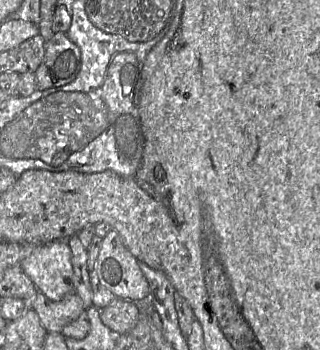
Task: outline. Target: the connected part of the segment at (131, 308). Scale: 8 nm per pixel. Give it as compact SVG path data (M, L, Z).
M115 298L100 309L100 319L105 326L119 334L126 334L137 324L140 306L131 300Z

